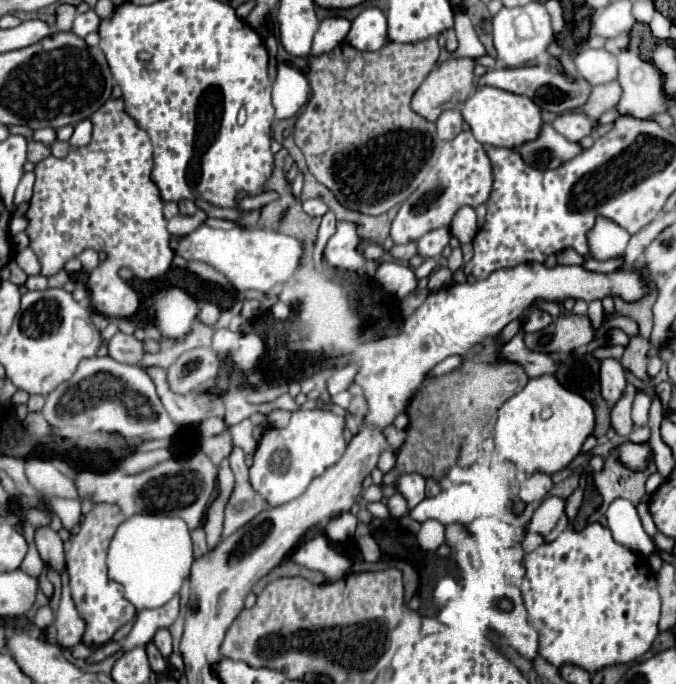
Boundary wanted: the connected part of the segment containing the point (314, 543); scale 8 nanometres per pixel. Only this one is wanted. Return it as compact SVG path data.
M311 538L303 546L297 548L293 560L305 568L319 570L327 576L329 582L335 582L345 576L351 560L336 550L333 550L327 538Z

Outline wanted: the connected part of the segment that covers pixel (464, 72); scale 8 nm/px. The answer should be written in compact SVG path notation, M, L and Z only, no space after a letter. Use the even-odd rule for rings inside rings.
M447 60L423 80L411 98L411 110L435 122L443 110L459 110L471 92L475 92L473 60Z

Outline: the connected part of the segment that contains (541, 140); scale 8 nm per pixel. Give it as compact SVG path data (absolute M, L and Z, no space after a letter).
M545 124L539 138L521 144L517 152L533 168L557 168L559 164L565 164L567 160L579 156L579 152L583 152L583 146L565 140L549 124Z

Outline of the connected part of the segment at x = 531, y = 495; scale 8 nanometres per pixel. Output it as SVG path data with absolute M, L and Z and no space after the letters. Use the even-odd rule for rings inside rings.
M543 472L531 474L523 482L523 486L519 490L519 498L523 502L539 502L539 500L543 500L549 494L551 486L553 486L553 482L551 482L551 476L549 474L543 474Z

